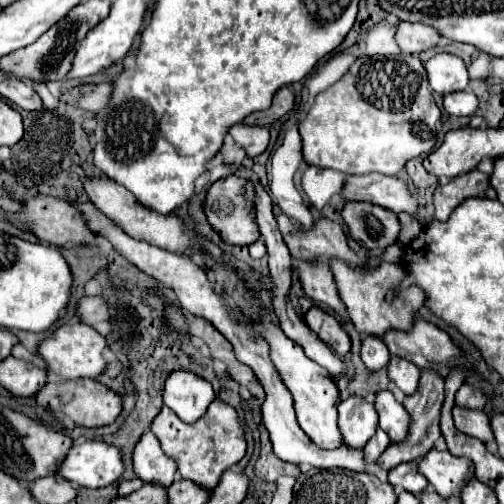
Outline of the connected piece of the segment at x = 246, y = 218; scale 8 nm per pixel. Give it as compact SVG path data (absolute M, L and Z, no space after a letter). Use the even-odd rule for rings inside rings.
M230 174L228 178L220 178L216 180L210 190L206 192L206 200L204 200L204 214L210 222L210 226L228 242L228 244L236 244L236 246L248 246L252 242L256 242L260 238L258 226L254 222L254 206L250 202L250 194L244 192L246 188L246 180L242 180L236 174Z

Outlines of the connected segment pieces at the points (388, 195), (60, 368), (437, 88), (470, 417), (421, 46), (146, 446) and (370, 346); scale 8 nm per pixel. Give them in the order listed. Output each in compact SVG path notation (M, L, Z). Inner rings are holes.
M386 174L348 176L342 188L342 198L348 202L372 202L396 214L408 212L416 216L418 202L410 196L406 182Z
M72 322L72 324L64 324L60 328L56 328L52 332L52 336L48 336L42 344L40 344L40 356L46 362L46 370L48 372L56 372L64 378L98 378L104 368L106 368L106 360L102 356L106 348L106 340L88 324L80 324L80 322Z
M436 54L426 62L428 80L434 92L448 94L456 90L466 90L468 72L462 58L454 54Z
M456 404L452 414L454 414L454 424L460 432L464 432L468 436L474 436L482 442L488 442L488 440L494 438L488 414L484 410L468 410L468 408L460 408Z
M400 22L398 24L398 32L396 32L396 42L402 48L402 52L422 52L422 50L430 50L434 46L438 46L440 42L440 34L436 32L436 28L428 26L428 24L410 24L410 22Z
M144 432L134 448L134 472L144 482L158 482L168 486L174 482L176 470L176 460L164 454L158 438L152 432Z
M366 336L366 340L362 342L362 360L368 366L368 370L380 370L388 364L390 352L380 338Z

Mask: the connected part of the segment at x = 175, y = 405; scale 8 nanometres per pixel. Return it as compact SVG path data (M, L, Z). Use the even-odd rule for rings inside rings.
M172 372L164 386L164 404L172 408L180 420L196 422L204 416L212 400L216 398L214 388L208 380L194 372Z

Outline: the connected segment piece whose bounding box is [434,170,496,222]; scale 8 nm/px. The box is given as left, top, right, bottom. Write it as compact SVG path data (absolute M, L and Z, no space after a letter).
M472 170L452 178L446 186L438 186L434 192L434 218L446 222L452 210L468 198L496 198L496 192L488 182L488 174Z

